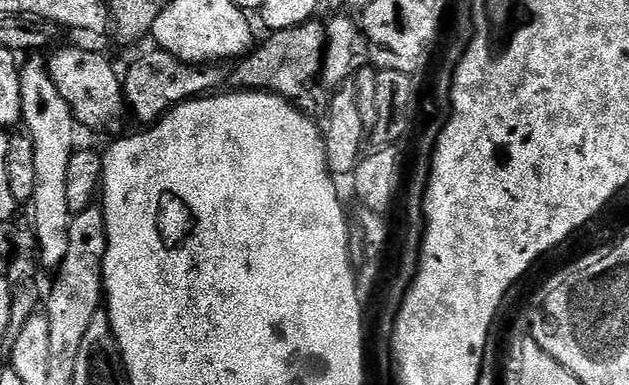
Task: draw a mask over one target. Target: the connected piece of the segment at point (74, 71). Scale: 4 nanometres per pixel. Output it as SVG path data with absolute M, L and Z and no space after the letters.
M79 46L58 50L49 58L47 70L51 74L53 84L57 84L57 92L65 96L69 108L75 114L76 123L80 127L88 126L91 130L103 130L106 126L117 125L123 114L128 113L120 71L115 71L110 60L95 50L82 50Z

